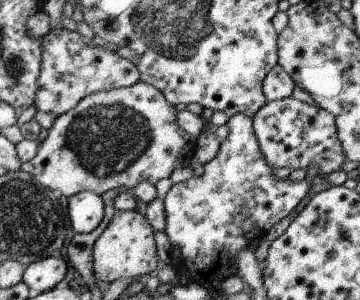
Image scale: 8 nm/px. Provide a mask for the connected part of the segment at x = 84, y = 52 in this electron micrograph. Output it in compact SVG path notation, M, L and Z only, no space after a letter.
M66 29L51 30L42 38L42 62L40 62L39 90L35 98L35 106L39 111L61 116L73 110L82 98L96 92L129 88L139 82L140 74L136 66L118 56L112 50L96 46L85 46L83 33Z

